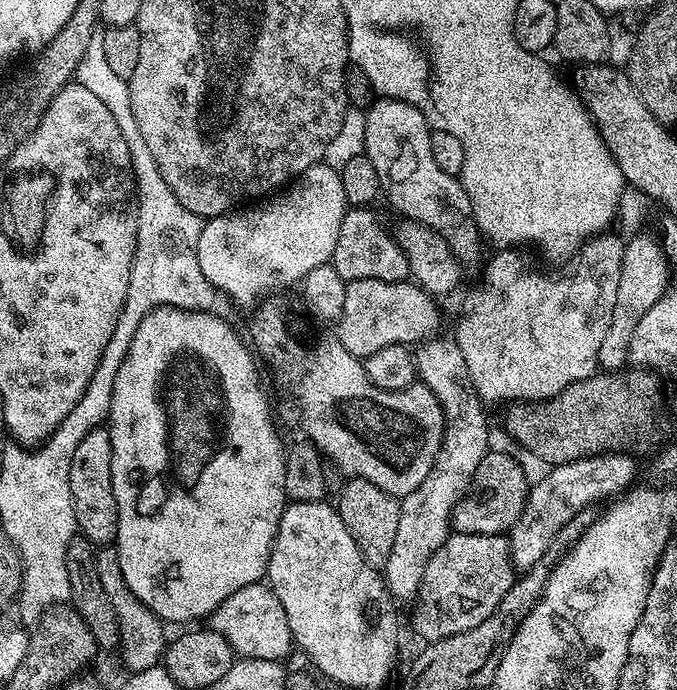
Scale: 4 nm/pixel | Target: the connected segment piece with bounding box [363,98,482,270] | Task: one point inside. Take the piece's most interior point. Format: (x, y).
(397, 136)

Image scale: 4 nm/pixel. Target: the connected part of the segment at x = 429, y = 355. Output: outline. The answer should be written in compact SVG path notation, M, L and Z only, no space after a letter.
M451 335L439 336L424 340L414 352L419 383L426 385L434 394L434 398L438 398L438 402L442 406L444 433L438 450L438 458L434 458L434 466L430 470L430 474L426 474L426 478L422 482L422 486L418 486L418 490L414 490L400 500L398 535L394 537L394 547L390 549L390 558L384 563L382 569L384 583L387 584L388 591L396 598L401 598L400 596L412 598L417 595L422 582L422 574L426 570L426 562L430 562L433 552L439 550L442 542L446 542L446 538L450 534L452 511L457 500L468 489L474 478L474 470L478 470L478 462L482 462L482 458L490 451L488 416L484 413L486 404L485 401L480 399L476 389L472 387L466 358L462 358L462 350L458 350L455 339Z

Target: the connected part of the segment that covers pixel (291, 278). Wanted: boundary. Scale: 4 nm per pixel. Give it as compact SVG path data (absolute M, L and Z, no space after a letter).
M323 162L310 166L283 190L251 206L205 219L198 240L202 274L225 297L236 300L252 300L267 288L299 285L314 266L331 261L338 242L338 226L342 226L348 207L339 171Z

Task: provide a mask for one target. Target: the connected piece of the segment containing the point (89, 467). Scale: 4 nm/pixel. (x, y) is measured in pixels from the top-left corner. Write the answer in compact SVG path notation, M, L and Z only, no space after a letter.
M107 427L90 430L82 438L74 459L70 461L70 494L74 498L74 514L79 535L91 540L93 545L108 546L115 541L118 530L118 506L114 502L114 482L110 474L112 447Z

